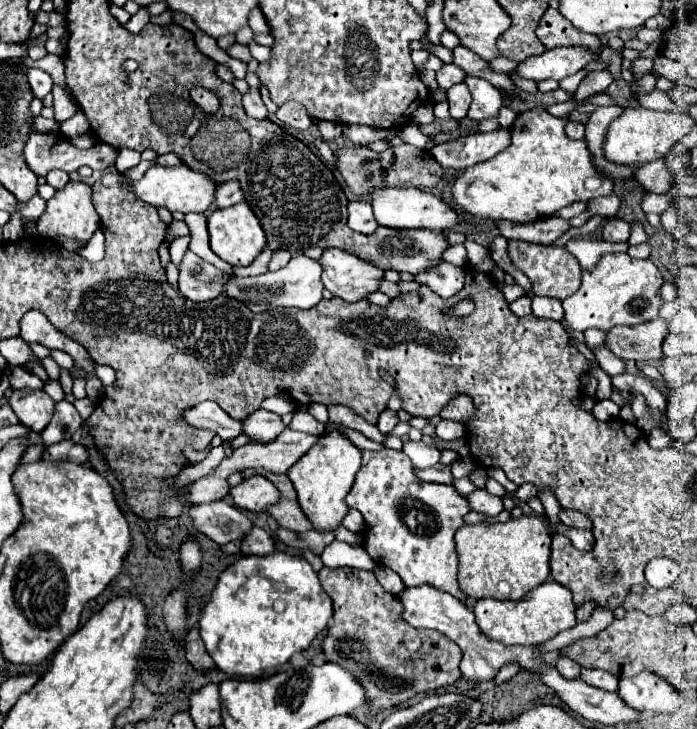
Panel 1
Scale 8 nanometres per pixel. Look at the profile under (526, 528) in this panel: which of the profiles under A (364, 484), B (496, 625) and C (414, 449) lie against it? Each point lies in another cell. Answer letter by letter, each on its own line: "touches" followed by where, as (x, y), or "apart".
A: touches (458, 563)
B: touches (511, 599)
C: apart

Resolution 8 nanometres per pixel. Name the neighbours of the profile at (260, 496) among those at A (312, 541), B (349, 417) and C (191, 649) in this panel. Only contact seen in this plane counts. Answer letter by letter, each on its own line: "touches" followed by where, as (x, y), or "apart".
A: apart
B: apart
C: apart

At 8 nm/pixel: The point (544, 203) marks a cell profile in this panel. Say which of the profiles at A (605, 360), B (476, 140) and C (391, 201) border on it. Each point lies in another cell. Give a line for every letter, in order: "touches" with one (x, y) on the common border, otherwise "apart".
A: apart
B: touches (491, 157)
C: touches (461, 212)

